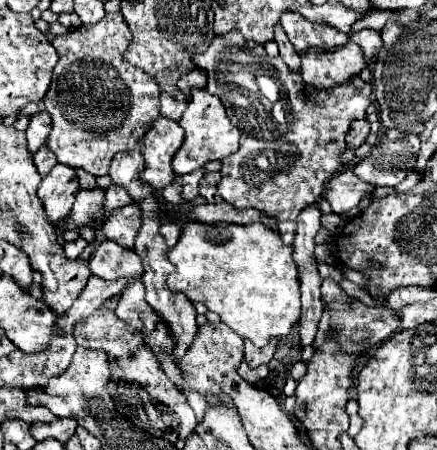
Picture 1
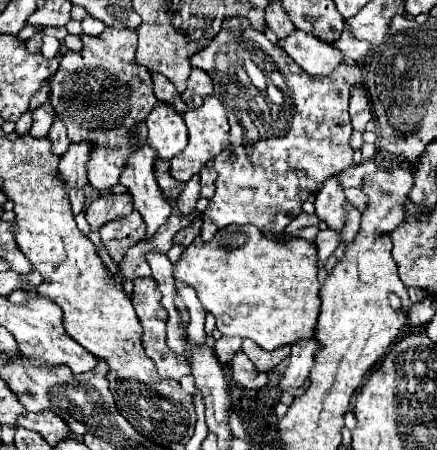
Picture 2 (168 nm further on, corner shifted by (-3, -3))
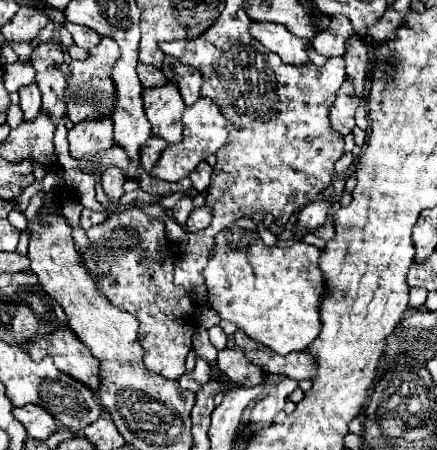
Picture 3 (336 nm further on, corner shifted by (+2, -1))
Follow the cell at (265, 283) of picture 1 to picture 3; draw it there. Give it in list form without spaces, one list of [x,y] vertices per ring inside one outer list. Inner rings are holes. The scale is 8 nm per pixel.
[[[240,217],[228,229],[216,235],[214,253],[204,269],[206,289],[210,293],[210,307],[218,311],[222,319],[236,323],[248,337],[270,347],[278,355],[288,355],[292,351],[306,351],[308,345],[320,335],[320,301],[326,293],[326,279],[318,267],[320,249],[304,241],[292,247],[268,247],[258,235],[252,217]]]

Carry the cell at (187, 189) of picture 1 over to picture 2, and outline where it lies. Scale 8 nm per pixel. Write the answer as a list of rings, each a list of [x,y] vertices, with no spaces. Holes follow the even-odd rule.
[[[195,175],[193,179],[189,179],[189,183],[185,185],[185,189],[181,191],[179,199],[177,199],[177,207],[183,215],[189,215],[195,209],[195,203],[199,199],[199,175]]]

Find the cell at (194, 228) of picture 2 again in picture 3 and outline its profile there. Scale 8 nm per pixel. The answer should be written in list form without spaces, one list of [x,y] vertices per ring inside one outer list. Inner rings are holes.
[[[204,205],[204,207],[198,207],[190,213],[190,217],[186,221],[186,229],[190,233],[194,233],[200,229],[206,229],[210,225],[210,221],[212,221],[212,209],[208,209],[208,205]]]

